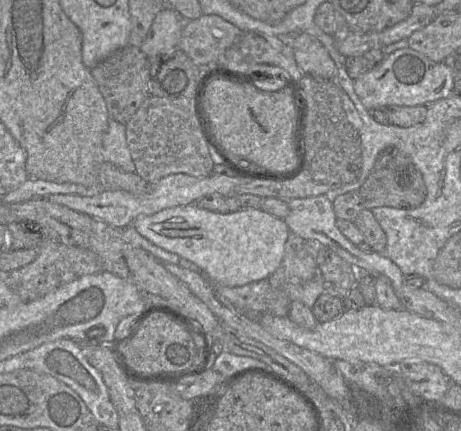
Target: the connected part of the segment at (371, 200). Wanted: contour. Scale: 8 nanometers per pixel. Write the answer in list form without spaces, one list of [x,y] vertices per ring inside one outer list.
[[[395,146],[385,147],[379,152],[372,170],[358,192],[363,200],[363,207],[367,209],[375,207],[412,209],[420,206],[427,196],[421,173],[410,157]]]

